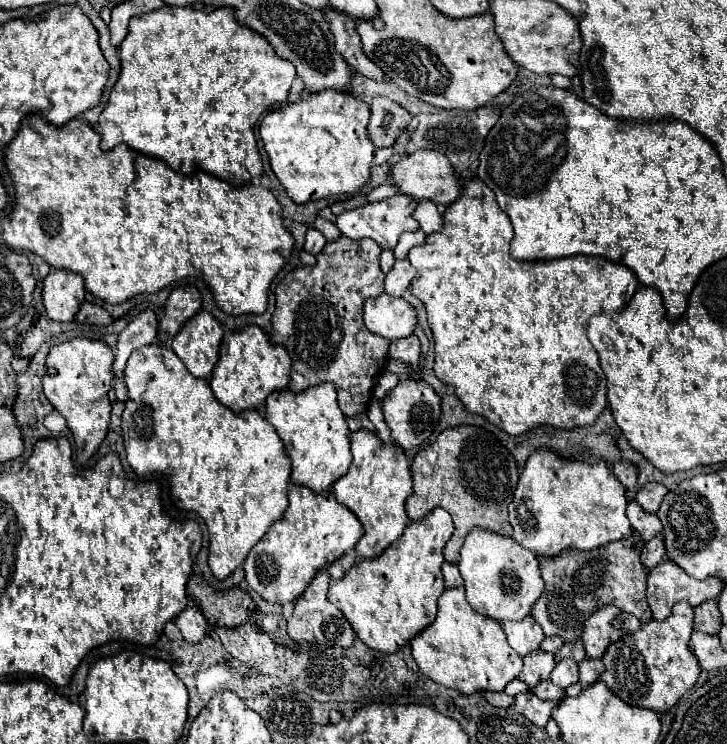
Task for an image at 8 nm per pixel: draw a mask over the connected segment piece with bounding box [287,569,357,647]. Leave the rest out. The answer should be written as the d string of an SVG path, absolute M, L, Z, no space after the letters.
M325 569L317 571L317 575L313 577L311 585L305 589L305 593L297 599L295 603L295 611L293 617L289 619L289 627L287 633L291 639L295 641L307 641L313 643L313 639L321 645L333 645L333 647L351 647L353 639L357 637L353 627L349 625L349 621L345 619L345 615L327 601L327 591L329 591L329 573Z

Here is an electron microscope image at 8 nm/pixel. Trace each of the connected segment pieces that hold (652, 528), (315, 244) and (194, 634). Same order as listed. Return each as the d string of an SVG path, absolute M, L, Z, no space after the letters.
M635 501L629 503L627 507L627 517L631 521L631 527L641 535L643 541L651 539L655 533L661 531L661 521L657 515L649 513L649 511L643 511L643 507Z
M309 229L307 235L305 235L305 245L303 245L303 249L309 251L311 255L317 255L317 253L323 249L325 243L327 243L327 241L325 241L325 235L323 235L323 233L319 233L317 229Z
M191 603L185 607L185 611L175 619L175 625L181 629L185 641L199 643L207 633L207 619L201 613L201 607Z

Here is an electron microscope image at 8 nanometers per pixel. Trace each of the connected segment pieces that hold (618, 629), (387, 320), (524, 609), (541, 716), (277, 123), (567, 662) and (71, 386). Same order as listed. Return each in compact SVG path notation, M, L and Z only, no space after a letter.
M603 605L601 609L597 609L585 623L583 627L583 645L587 651L587 657L593 659L601 659L605 649L615 643L617 639L635 633L641 629L641 621L631 615L625 613L613 605Z
M381 293L363 305L363 321L369 331L395 341L413 333L417 325L417 311L403 297Z
M475 527L461 547L461 559L457 563L465 581L465 593L469 605L487 617L497 621L523 619L543 591L539 563L533 551L527 551L511 537L503 537L483 527Z
M527 691L527 693L517 695L515 697L515 703L511 707L517 713L525 715L527 719L531 719L531 723L535 723L539 727L545 727L555 705L557 705L557 701L543 701L537 695L533 695L531 691Z
M323 89L317 93L309 93L291 105L269 111L259 125L259 135L265 143L271 169L281 181L281 185L287 189L289 197L295 203L307 203L337 193L353 193L369 181L369 169L371 169L375 145L369 139L367 123L369 123L369 105L363 99L359 99L353 93Z
M563 659L555 665L555 669L551 671L551 677L549 677L557 687L561 689L567 689L569 685L577 683L579 679L579 671L577 671L577 663L571 661L571 659Z
M71 339L51 347L45 361L43 391L51 405L67 419L77 445L77 461L85 463L99 449L109 431L111 401L107 393L113 381L113 353L111 347L95 339Z

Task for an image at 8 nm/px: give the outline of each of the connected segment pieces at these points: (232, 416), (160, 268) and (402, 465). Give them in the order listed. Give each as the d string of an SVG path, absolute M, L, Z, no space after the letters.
M147 345L139 351L135 351L125 367L125 383L127 383L127 395L129 399L125 401L125 411L123 411L123 423L121 423L121 433L123 433L123 441L125 441L125 451L127 451L127 463L131 465L131 469L137 475L151 475L151 473L165 473L169 477L169 485L171 485L171 499L175 501L177 507L185 509L185 511L195 511L205 519L205 525L209 529L209 567L213 571L213 575L217 579L225 579L229 577L247 557L247 553L251 551L251 547L267 533L267 529L283 517L285 509L287 509L287 493L289 493L289 473L291 473L291 459L285 453L283 441L279 439L279 435L273 431L271 423L257 411L257 409L247 409L241 413L235 413L231 409L227 409L223 403L219 403L209 387L207 379L197 379L191 373L187 373L187 369L183 367L183 363L173 355L173 353L165 353L161 351L161 347L157 345Z
M31 113L21 121L21 127L15 135L15 139L7 145L7 151L3 151L3 163L13 179L13 189L15 189L15 201L13 201L13 211L3 219L3 239L9 247L15 249L25 249L31 251L39 257L43 257L51 267L55 269L71 269L73 273L79 273L85 279L85 289L91 291L95 297L107 301L107 303L123 303L129 297L137 295L137 293L155 293L159 289L163 289L165 285L169 285L171 281L179 281L187 275L197 275L203 277L203 281L209 285L209 289L215 295L217 305L225 311L225 313L233 313L233 315L241 315L241 313L263 313L267 307L267 289L273 281L273 277L279 273L279 269L285 265L285 259L291 253L293 247L293 237L287 229L283 229L283 219L281 219L281 205L277 203L277 199L273 197L273 193L263 187L263 185L253 185L253 183L245 183L245 185L231 185L207 171L195 171L193 175L179 175L175 171L171 171L167 167L167 163L143 155L143 153L135 153L131 147L127 145L117 145L111 151L101 151L99 149L99 135L93 131L93 127L89 123L85 123L85 119L75 117L69 123L65 123L63 127L55 127L51 123L45 121L45 117L39 113Z
M367 429L351 433L351 453L353 453L353 463L349 471L335 481L333 493L337 501L349 507L363 523L365 533L355 547L357 555L361 559L377 557L403 535L409 523L409 517L405 513L405 501L413 493L409 459L399 445L385 443L377 437L377 433Z

